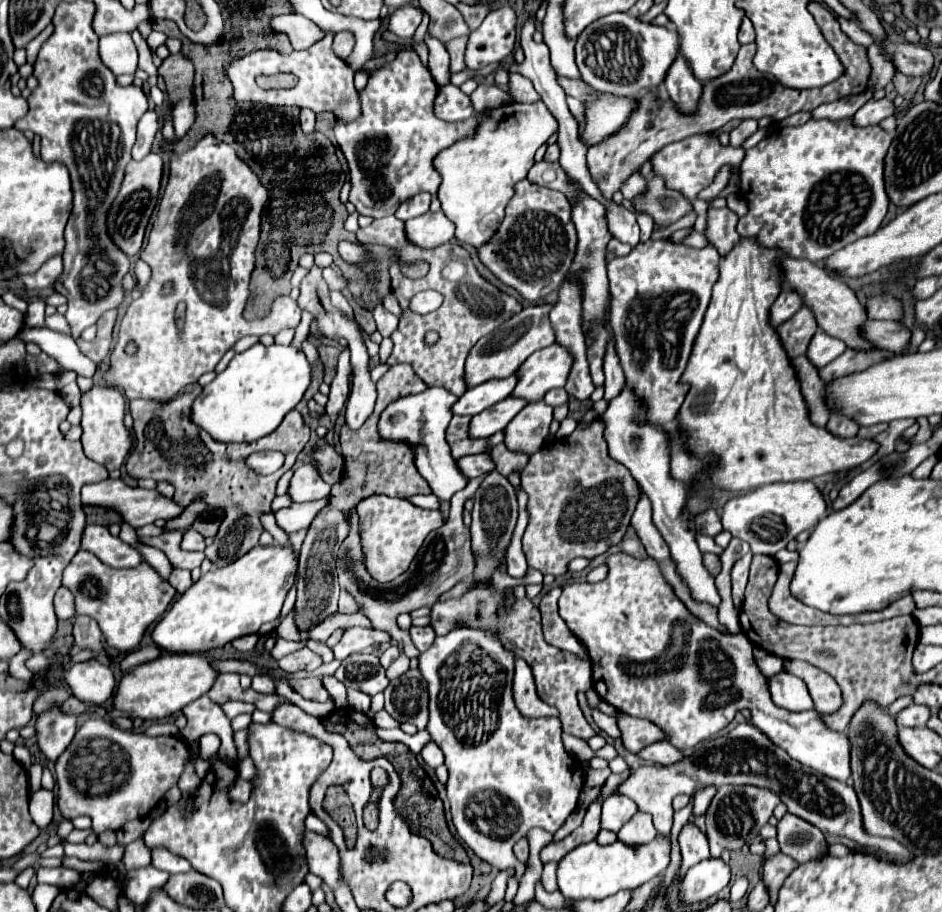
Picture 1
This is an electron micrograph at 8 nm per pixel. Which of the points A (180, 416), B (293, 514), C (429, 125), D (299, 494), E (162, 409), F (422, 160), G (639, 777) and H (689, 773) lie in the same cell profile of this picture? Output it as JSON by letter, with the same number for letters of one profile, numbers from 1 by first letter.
{"A":1,"B":2,"C":3,"D":4,"E":1,"F":3,"G":5,"H":5}

